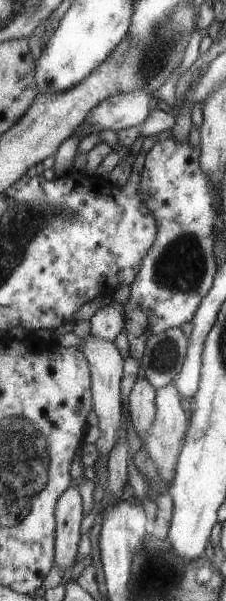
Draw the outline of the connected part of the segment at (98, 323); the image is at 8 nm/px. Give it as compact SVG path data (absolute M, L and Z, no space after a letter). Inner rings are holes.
M111 302L109 305L97 310L87 323L97 339L115 341L117 335L126 329L126 307L123 304Z

